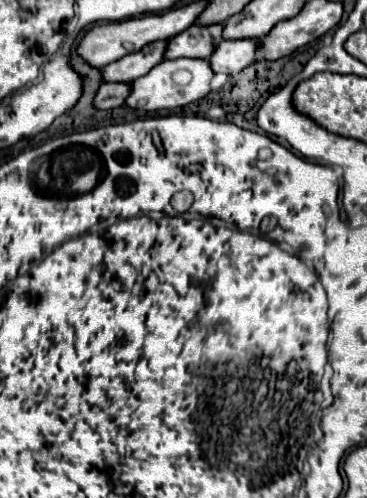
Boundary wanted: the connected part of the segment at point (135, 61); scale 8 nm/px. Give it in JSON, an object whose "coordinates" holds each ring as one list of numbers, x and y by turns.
{"coordinates":[[154,41,144,45,140,51,126,55,124,59,110,63,102,69,104,81,136,81,138,77,146,75,152,67,164,61,164,51,168,41]]}

